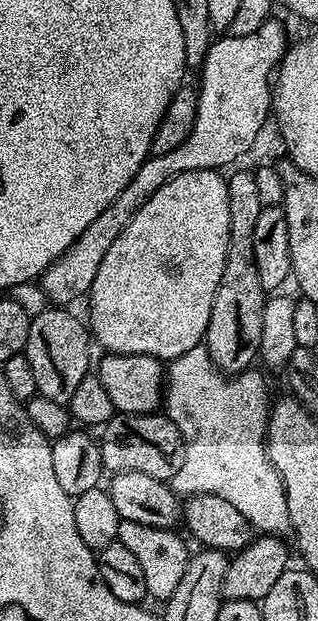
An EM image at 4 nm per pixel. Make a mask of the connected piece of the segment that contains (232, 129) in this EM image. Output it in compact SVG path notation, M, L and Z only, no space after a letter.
M274 17L260 25L256 33L248 33L248 37L227 34L211 42L200 68L202 80L196 83L198 109L192 133L184 145L178 145L172 153L151 154L144 165L136 169L136 177L120 189L120 197L116 197L116 201L112 201L112 205L108 205L108 209L104 209L104 213L100 213L100 217L80 233L80 237L76 237L74 244L59 259L48 265L40 277L40 286L51 304L74 305L70 303L89 292L96 269L100 269L100 261L104 261L112 241L124 233L124 225L136 217L136 209L140 209L156 189L168 185L168 181L172 181L172 177L180 177L180 173L229 168L241 154L248 153L260 127L271 118L272 76L287 50L286 31Z

